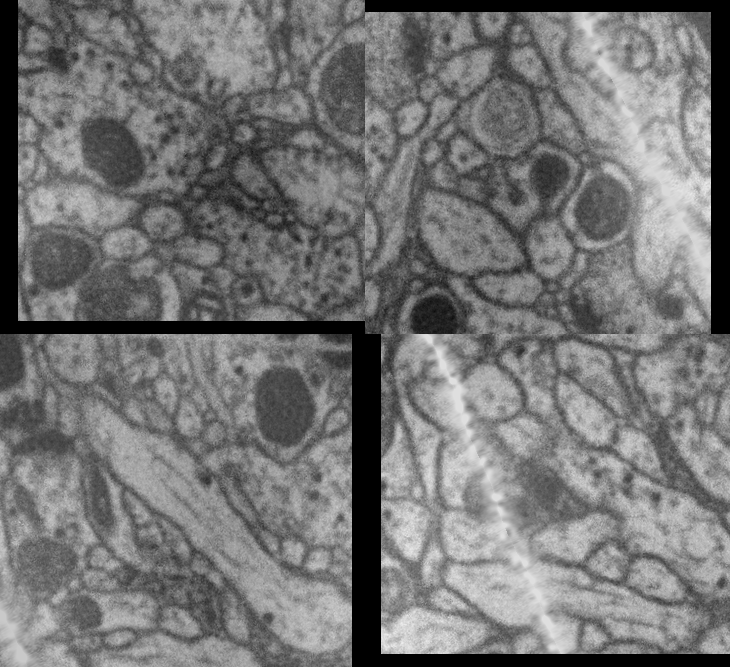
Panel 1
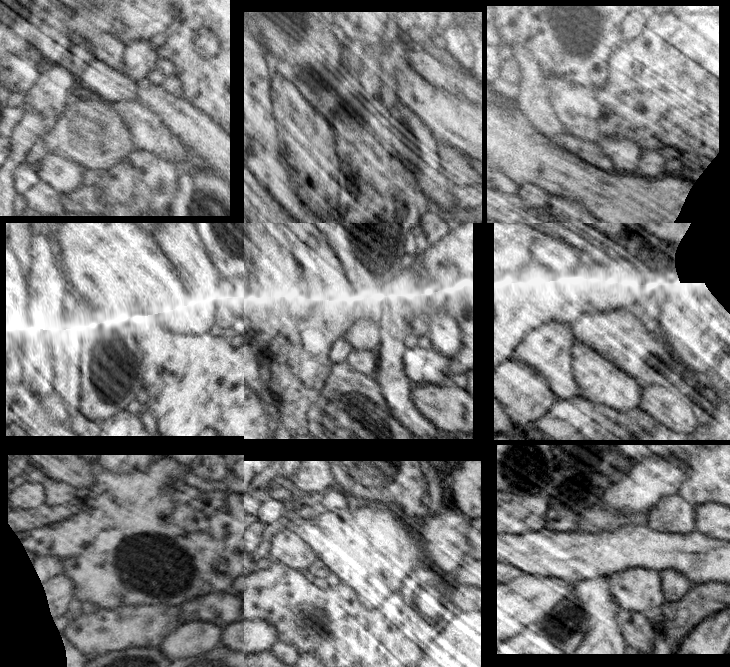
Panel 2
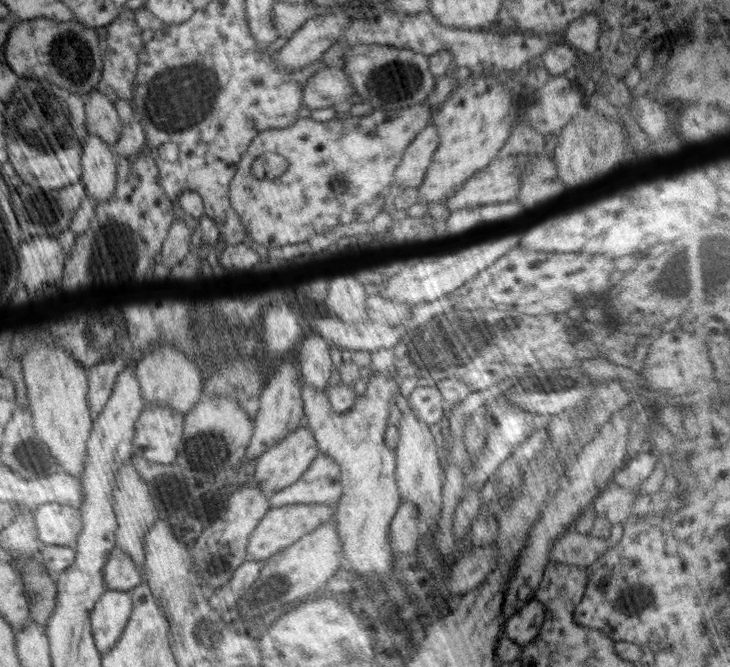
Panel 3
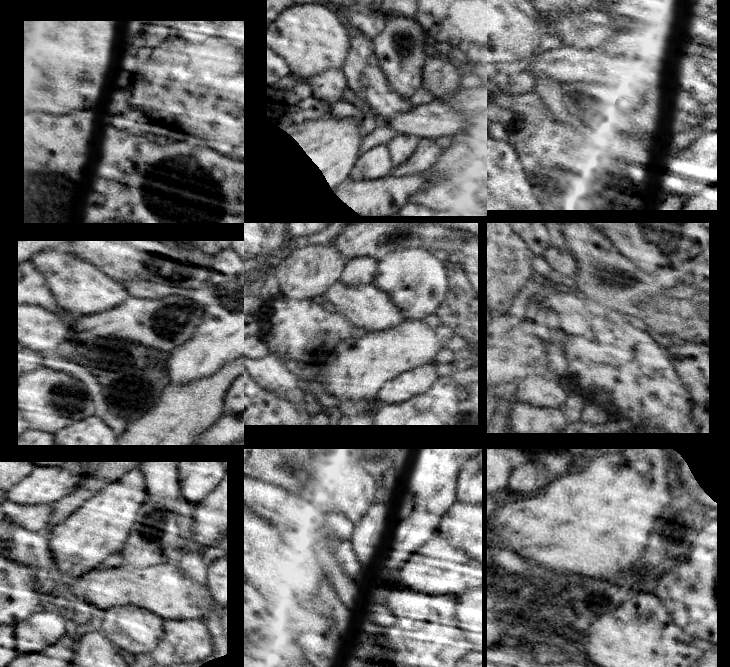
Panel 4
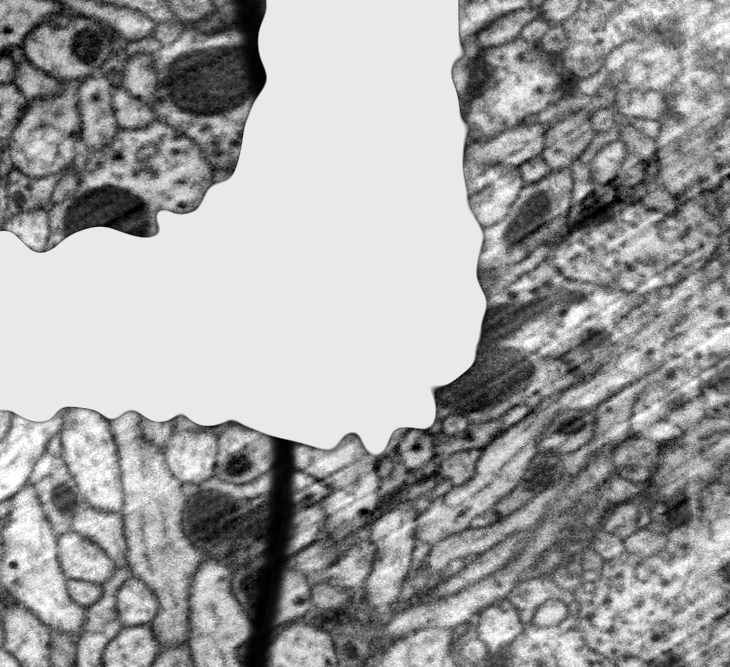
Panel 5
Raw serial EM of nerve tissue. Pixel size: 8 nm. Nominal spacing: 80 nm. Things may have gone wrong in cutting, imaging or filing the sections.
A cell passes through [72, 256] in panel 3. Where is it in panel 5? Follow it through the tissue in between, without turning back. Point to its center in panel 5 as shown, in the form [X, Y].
[127, 201]

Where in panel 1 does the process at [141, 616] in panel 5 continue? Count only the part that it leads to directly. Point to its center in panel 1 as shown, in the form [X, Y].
[610, 562]

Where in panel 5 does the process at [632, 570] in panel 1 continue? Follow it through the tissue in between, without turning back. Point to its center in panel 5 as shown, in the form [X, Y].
[128, 657]

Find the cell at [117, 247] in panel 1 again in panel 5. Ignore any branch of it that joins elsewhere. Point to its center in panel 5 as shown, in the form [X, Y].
[131, 114]

